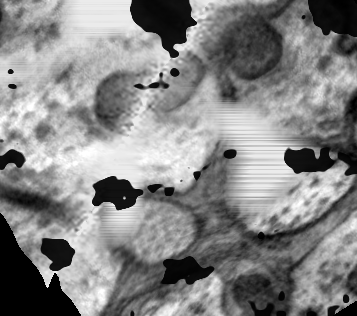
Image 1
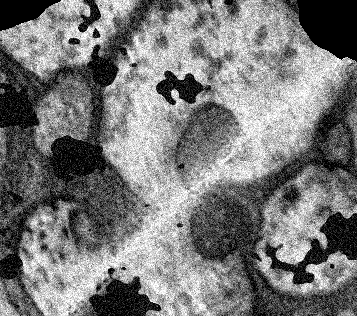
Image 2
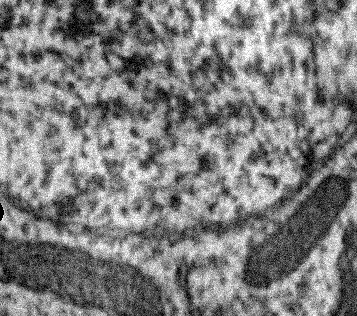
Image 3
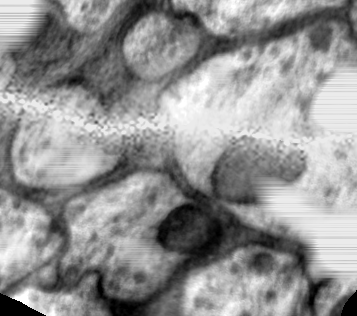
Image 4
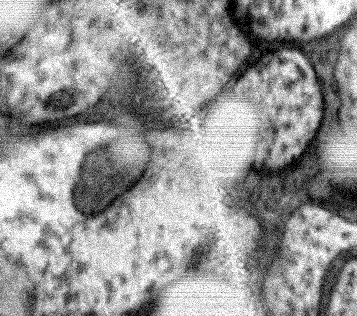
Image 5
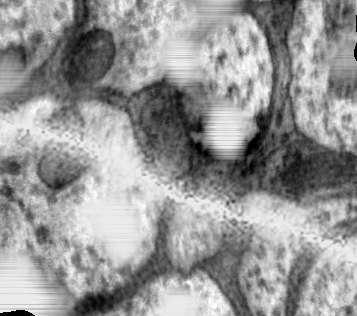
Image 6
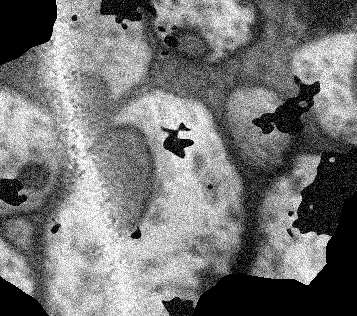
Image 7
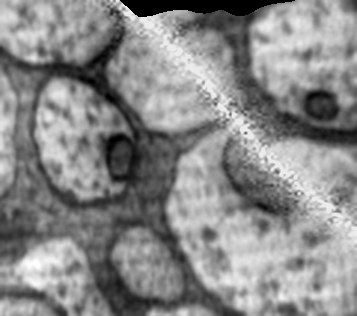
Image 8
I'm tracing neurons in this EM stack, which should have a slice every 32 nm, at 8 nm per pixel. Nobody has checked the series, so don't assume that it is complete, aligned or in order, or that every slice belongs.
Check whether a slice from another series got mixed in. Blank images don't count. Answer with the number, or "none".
3

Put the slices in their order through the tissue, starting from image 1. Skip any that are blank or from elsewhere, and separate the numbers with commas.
1, 2, 4, 5, 6, 7, 8

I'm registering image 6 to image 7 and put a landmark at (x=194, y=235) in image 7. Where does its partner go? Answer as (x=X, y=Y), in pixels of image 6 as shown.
(x=89, y=243)

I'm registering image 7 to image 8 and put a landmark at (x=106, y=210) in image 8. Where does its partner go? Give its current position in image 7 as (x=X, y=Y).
(x=240, y=61)

